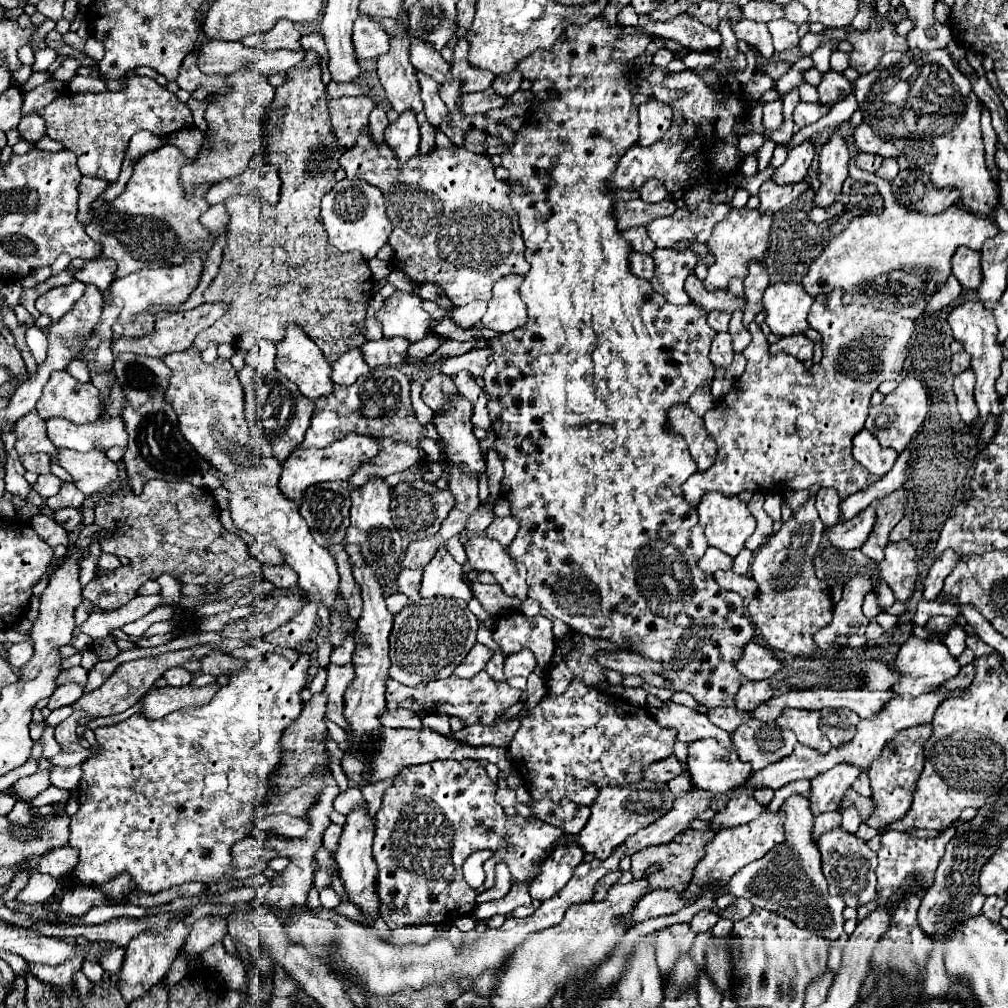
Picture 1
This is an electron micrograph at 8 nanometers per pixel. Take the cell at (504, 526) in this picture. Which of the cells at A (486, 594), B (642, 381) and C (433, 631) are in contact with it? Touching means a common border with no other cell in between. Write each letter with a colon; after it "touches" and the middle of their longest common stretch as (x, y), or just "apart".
A: apart
B: touches (518, 529)
C: apart

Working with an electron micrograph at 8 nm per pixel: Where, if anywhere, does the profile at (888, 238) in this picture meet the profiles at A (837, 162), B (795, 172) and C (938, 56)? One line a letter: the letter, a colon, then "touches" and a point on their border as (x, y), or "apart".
A: touches (847, 165)
B: apart
C: touches (974, 212)

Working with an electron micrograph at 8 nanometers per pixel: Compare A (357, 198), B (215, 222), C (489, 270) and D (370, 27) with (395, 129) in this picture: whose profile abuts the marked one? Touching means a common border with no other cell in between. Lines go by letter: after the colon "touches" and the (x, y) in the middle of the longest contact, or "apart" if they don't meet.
A: apart
B: apart
C: touches (394, 154)
D: apart

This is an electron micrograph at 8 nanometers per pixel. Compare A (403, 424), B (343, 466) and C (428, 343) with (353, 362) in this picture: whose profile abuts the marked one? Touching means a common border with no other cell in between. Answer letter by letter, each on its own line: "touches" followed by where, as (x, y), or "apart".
A: touches (354, 381)
B: apart
C: apart

